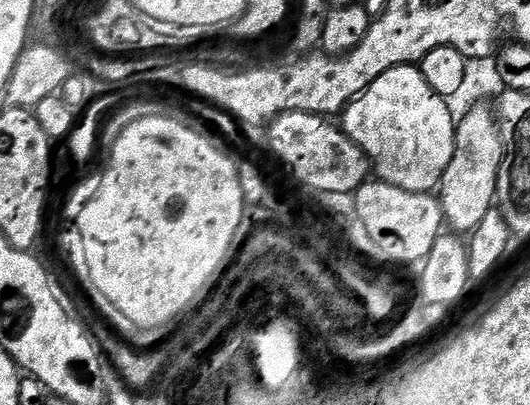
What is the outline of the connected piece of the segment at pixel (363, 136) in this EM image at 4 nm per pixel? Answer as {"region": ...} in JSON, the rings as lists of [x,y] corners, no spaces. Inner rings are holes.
{"region":[[[403,64],[397,68],[386,70],[362,93],[352,101],[342,113],[342,127],[346,135],[368,156],[371,171],[376,172],[383,183],[398,186],[411,192],[435,193],[440,180],[446,174],[446,166],[450,166],[450,158],[454,158],[456,145],[457,121],[452,120],[452,112],[448,109],[449,101],[430,90],[430,82],[422,78],[419,67]]]}

